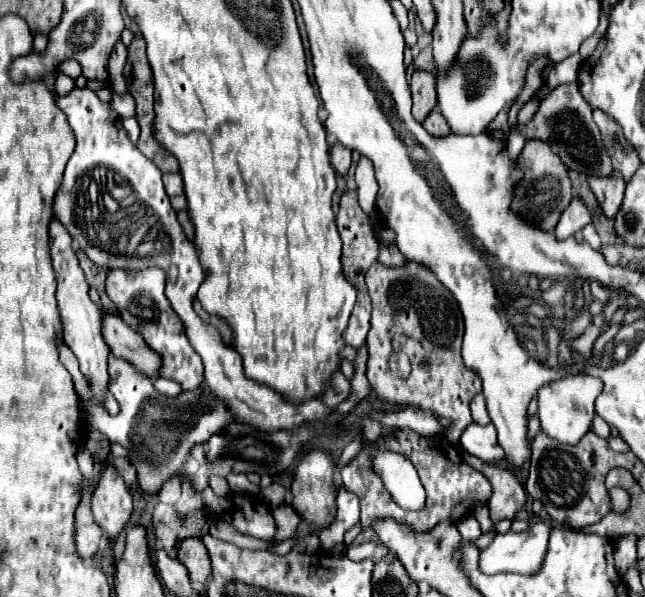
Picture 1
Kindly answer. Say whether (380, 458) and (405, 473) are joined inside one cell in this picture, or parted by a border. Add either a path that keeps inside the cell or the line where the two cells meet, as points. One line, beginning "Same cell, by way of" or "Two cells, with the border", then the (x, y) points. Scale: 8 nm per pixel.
Same cell, by way of (393, 468)

